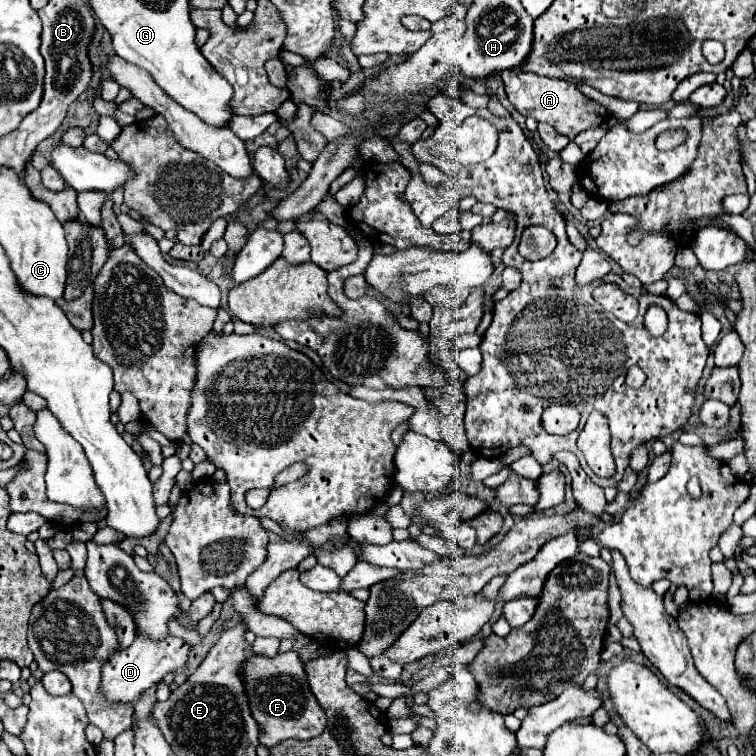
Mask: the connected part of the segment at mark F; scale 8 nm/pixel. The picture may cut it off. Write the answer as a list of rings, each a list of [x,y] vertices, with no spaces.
[[[295,651],[277,653],[275,657],[253,655],[243,671],[251,713],[259,725],[259,741],[265,747],[275,747],[287,739],[313,739],[325,729],[327,715],[313,697],[303,663]]]

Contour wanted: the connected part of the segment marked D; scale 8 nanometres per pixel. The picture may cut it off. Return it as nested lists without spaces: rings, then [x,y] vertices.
[[[137,633],[135,641],[127,649],[117,651],[107,663],[103,663],[103,667],[101,667],[103,695],[111,701],[123,701],[123,703],[139,699],[139,695],[147,687],[153,687],[167,673],[177,671],[187,663],[187,659],[189,659],[187,649],[189,649],[187,641],[173,637],[173,635],[167,635],[165,639],[149,639],[147,635]]]

